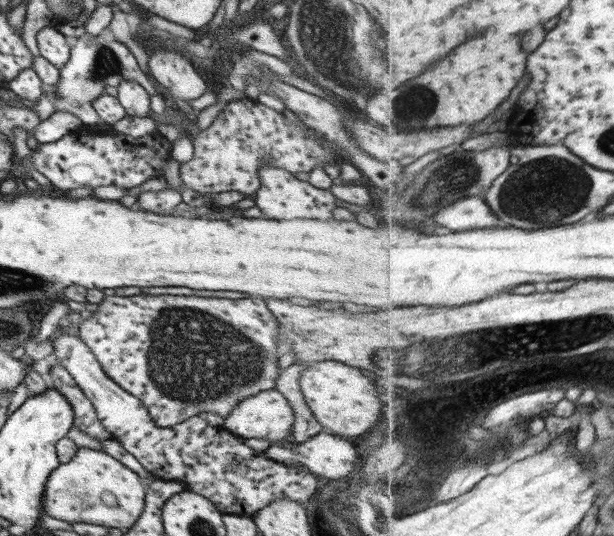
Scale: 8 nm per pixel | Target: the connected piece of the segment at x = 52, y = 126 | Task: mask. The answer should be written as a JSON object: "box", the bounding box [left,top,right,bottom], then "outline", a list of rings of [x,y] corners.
{"box":[32,111,81,143],"outline":[[[55,111],[35,126],[32,135],[37,143],[53,143],[63,134],[75,131],[80,125],[81,123],[76,115]]]}

